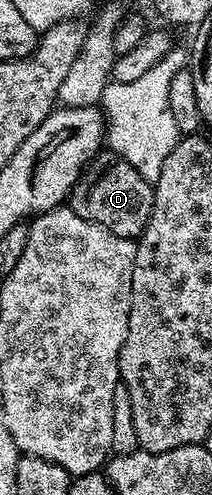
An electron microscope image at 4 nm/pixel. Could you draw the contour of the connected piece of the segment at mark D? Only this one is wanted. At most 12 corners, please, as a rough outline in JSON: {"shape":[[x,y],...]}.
{"shape":[[102,151],[68,208],[120,237],[151,219],[153,185]]}

